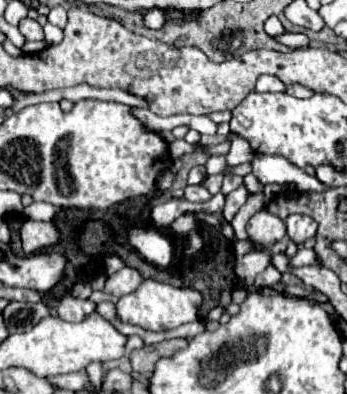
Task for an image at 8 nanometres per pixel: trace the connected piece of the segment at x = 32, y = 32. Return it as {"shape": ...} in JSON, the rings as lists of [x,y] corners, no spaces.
{"shape":[[[24,18],[20,22],[20,32],[26,36],[26,40],[44,40],[44,32],[42,32],[42,26],[36,22],[36,20],[30,20],[30,18]]]}

